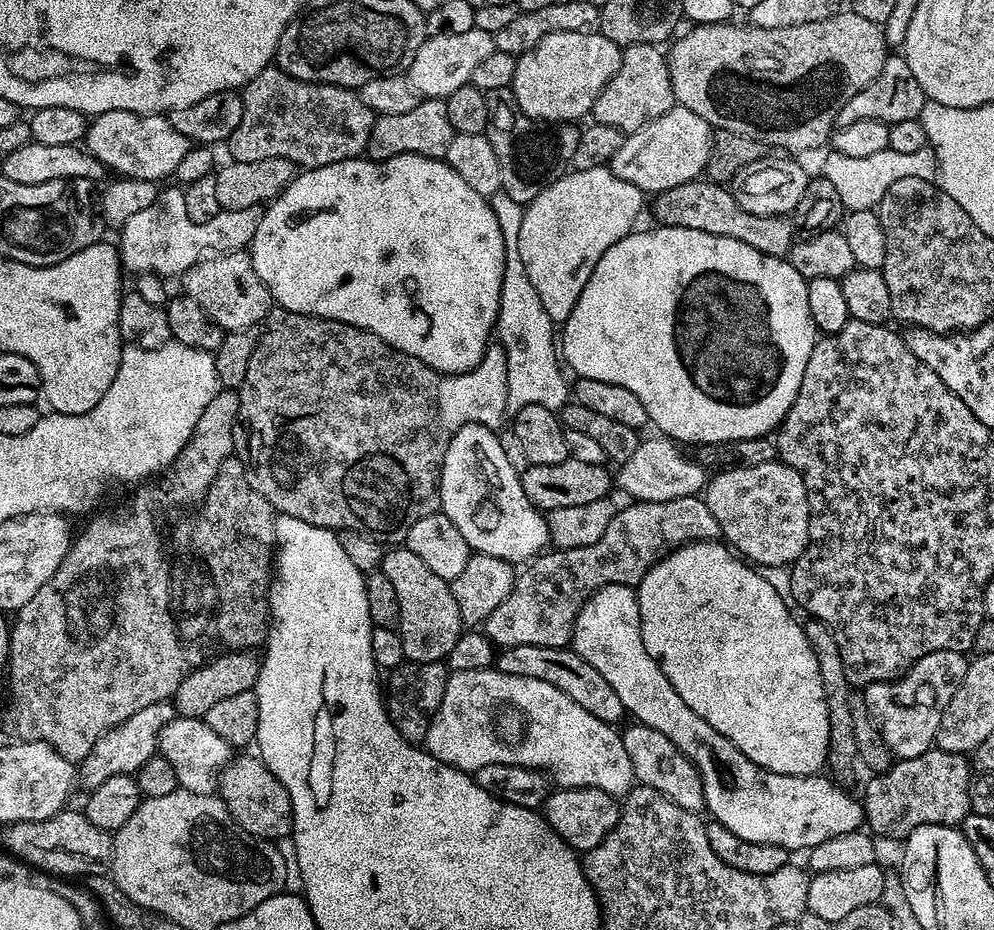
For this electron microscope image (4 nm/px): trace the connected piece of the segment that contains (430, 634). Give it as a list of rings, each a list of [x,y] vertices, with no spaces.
[[[407,546],[389,547],[384,553],[379,571],[390,578],[398,594],[398,631],[405,661],[413,664],[447,661],[462,633],[458,602],[454,602],[451,583],[438,578],[438,574],[434,574],[434,570],[430,570],[430,566],[426,566],[426,562],[422,562],[422,558],[418,558],[418,554],[411,552]]]

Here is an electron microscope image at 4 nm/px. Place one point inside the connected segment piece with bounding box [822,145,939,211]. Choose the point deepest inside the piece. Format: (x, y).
(861, 183)

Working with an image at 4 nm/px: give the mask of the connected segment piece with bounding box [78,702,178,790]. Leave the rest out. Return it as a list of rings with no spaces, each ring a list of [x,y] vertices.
[[[168,702],[146,706],[126,722],[114,726],[114,730],[102,734],[102,738],[94,742],[94,750],[90,750],[87,758],[78,764],[78,776],[82,784],[85,784],[85,789],[102,786],[106,778],[131,776],[142,766],[142,762],[150,762],[150,758],[157,755],[160,732],[171,720],[176,719],[177,715],[175,707]]]

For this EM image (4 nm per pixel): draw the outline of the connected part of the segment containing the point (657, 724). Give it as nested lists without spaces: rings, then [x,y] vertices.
[[[611,584],[602,586],[590,599],[584,603],[582,610],[578,610],[578,618],[574,622],[572,631],[572,651],[577,652],[606,682],[614,689],[614,694],[622,698],[625,713],[633,721],[650,726],[658,730],[658,734],[666,734],[674,746],[686,754],[686,758],[698,770],[702,778],[702,794],[707,815],[715,823],[726,826],[738,838],[746,838],[746,842],[759,844],[773,844],[787,848],[789,853],[803,853],[809,848],[818,846],[818,842],[826,842],[826,838],[838,838],[840,834],[850,834],[857,831],[865,823],[864,806],[848,792],[843,792],[835,779],[827,780],[824,774],[815,776],[791,776],[790,774],[774,774],[746,758],[710,722],[698,718],[682,698],[678,698],[678,690],[670,686],[670,678],[662,674],[658,662],[646,654],[646,646],[642,642],[640,629],[640,597],[635,587],[627,584]]]

